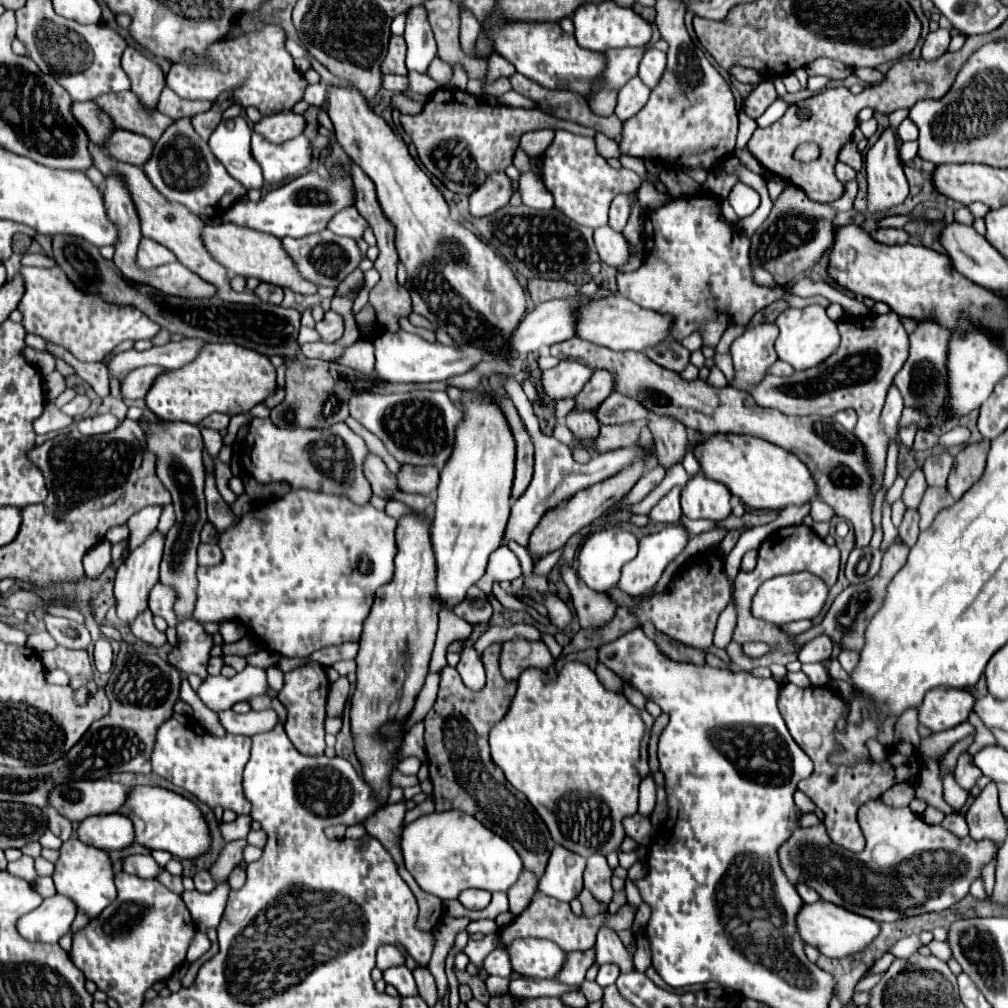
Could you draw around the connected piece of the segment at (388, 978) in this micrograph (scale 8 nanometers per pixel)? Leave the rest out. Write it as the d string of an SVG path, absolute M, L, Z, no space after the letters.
M397 965L397 967L385 969L383 971L383 979L385 979L385 983L393 985L399 991L401 997L417 995L417 987L415 987L413 975L411 975L411 971L405 965Z

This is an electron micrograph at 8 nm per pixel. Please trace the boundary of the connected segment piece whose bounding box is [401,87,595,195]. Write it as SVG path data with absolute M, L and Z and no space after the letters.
M441 87L427 101L419 115L401 115L401 127L417 147L421 163L431 175L435 175L449 191L471 195L485 179L511 165L519 147L519 137L537 129L567 129L577 135L593 137L595 131L571 121L561 121L539 109L513 109L493 107L483 97L457 91L453 87Z

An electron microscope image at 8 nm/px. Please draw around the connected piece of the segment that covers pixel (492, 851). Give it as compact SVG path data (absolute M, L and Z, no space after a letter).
M457 809L423 815L409 823L401 835L401 851L417 885L439 899L457 899L465 889L509 891L523 871L521 857L505 839Z

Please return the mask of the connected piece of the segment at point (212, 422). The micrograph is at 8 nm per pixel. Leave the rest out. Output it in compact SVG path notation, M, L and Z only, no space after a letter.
M211 413L209 417L205 417L201 421L201 427L215 429L215 431L223 431L223 429L227 429L227 425L229 425L229 415L225 415L225 413Z

